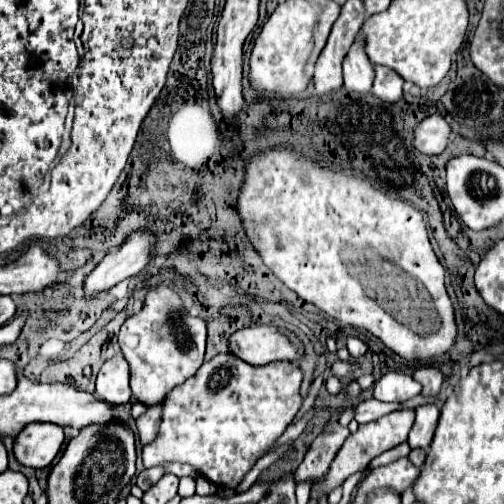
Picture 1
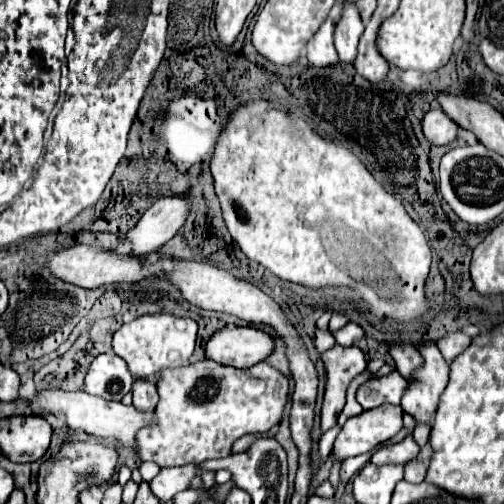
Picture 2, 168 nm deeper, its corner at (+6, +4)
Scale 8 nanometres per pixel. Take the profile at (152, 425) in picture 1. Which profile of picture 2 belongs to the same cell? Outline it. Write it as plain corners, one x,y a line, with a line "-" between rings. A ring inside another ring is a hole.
135,381
133,383
133,407
141,413
153,413
157,407
157,387
149,381

